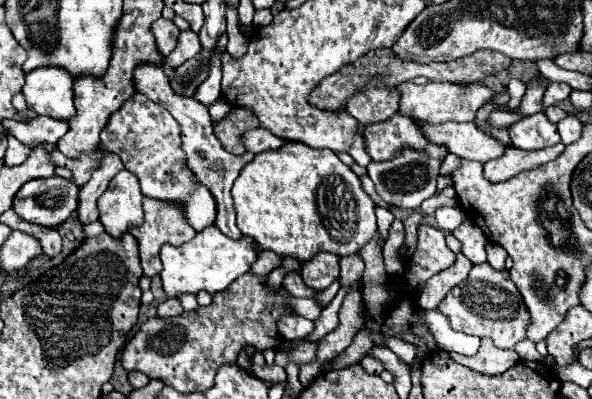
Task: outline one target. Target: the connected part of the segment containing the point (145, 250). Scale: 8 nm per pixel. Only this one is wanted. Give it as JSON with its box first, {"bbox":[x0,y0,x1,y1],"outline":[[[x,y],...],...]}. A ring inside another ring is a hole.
{"bbox":[129,196,195,278],"outline":[[[151,196],[143,198],[143,208],[145,208],[145,222],[141,226],[135,226],[129,230],[129,234],[133,234],[139,242],[139,254],[141,254],[141,268],[143,268],[143,276],[153,278],[161,272],[161,260],[159,260],[159,248],[165,242],[171,242],[175,246],[193,240],[195,238],[195,230],[189,224],[187,216],[185,216],[185,206],[179,202],[169,202],[169,200],[155,200]]]}

